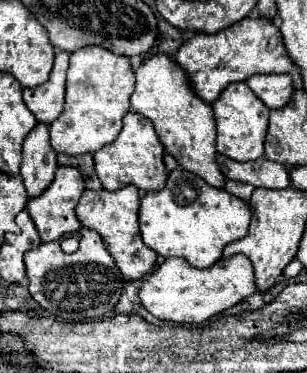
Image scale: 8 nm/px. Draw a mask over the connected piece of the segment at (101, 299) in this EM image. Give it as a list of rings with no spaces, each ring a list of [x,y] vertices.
[[[82,228],[78,234],[82,240],[80,248],[74,254],[62,252],[60,240],[40,244],[38,248],[32,248],[24,254],[26,276],[30,280],[28,290],[32,298],[56,318],[70,322],[104,318],[114,310],[124,288],[124,278],[108,250],[104,248],[102,238],[90,228]]]

